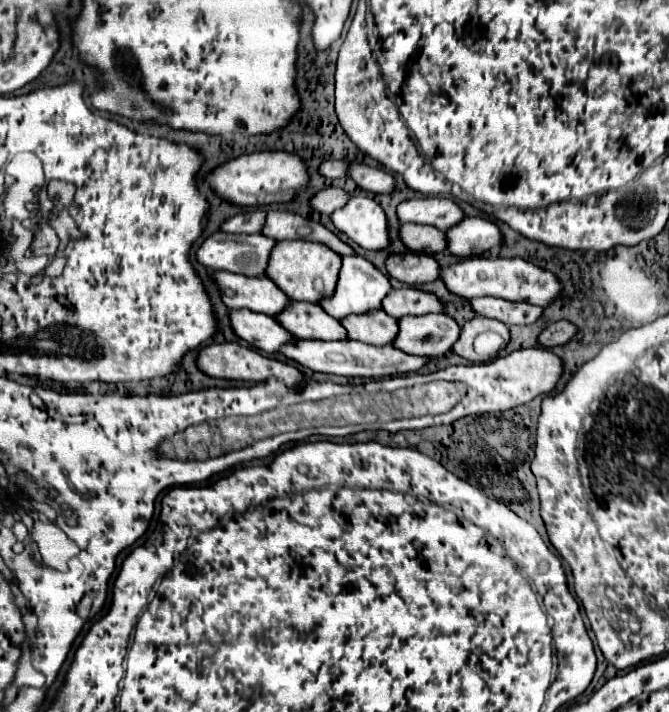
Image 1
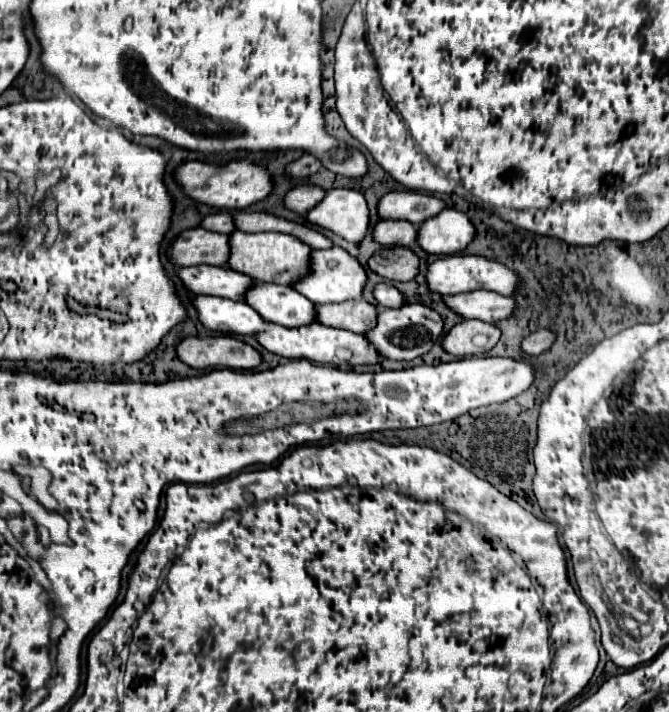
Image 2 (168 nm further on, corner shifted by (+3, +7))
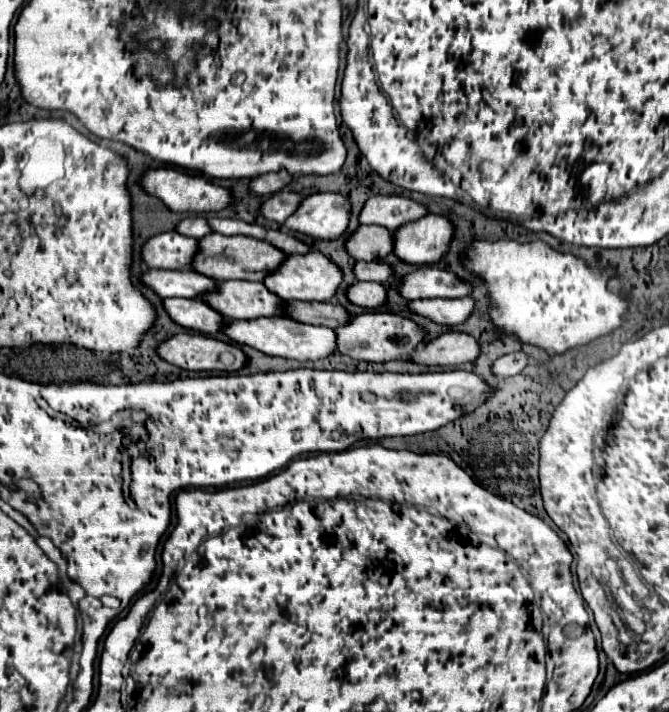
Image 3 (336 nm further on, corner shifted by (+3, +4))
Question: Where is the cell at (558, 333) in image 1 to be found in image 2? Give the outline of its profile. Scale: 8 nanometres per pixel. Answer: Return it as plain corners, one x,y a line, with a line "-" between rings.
535,330
523,340
521,348
527,354
543,354
553,342
555,342
555,332
553,330

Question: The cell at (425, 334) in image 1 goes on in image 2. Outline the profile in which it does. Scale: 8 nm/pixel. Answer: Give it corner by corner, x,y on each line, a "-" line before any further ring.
413,302
413,304
405,304
397,310
391,308
383,308
379,312
377,318
377,326
373,328
373,332
365,334
381,352
383,358
393,358
393,360
413,360
417,356
427,354
435,342
439,340
443,332
443,318
437,316
437,312
425,304

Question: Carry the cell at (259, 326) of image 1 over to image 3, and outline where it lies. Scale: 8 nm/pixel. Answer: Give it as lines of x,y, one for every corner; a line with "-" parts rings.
163,299
163,307
173,323
203,335
217,335
219,325
225,323
221,315
217,315
217,311
213,311
201,299

